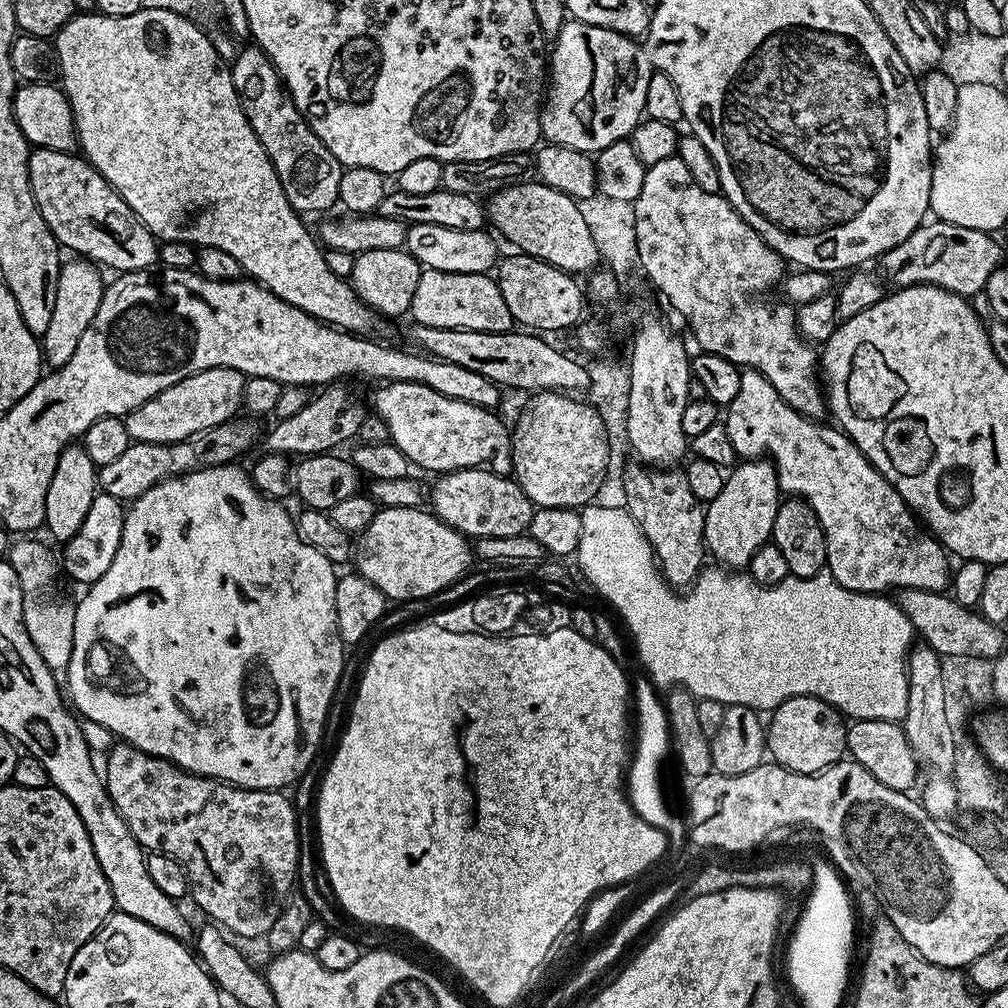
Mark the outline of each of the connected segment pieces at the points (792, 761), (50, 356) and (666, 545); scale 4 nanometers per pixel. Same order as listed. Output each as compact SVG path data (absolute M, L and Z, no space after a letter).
M795 696L771 709L770 716L772 721L769 719L766 724L766 752L775 763L789 768L791 772L821 772L831 764L845 759L848 751L846 720L838 709L833 708L826 701L813 696Z
M83 258L68 259L60 266L58 290L54 294L54 314L42 337L42 360L52 370L66 366L66 362L74 358L74 350L78 350L78 338L82 338L90 322L94 322L94 314L98 314L98 306L106 287L106 280L100 277L101 269L92 261Z
M632 462L624 469L624 478L626 511L634 518L646 542L652 547L652 555L661 574L673 588L687 589L695 584L706 564L705 505L690 490L684 470L665 470Z

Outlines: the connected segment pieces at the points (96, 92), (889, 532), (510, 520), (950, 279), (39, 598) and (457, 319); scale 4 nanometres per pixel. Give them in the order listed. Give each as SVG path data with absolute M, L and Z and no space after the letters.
M142 7L134 14L125 16L106 16L92 10L89 16L77 14L56 32L54 37L56 67L58 69L58 84L64 89L70 102L72 117L76 123L76 138L79 151L85 160L92 164L118 190L118 194L138 214L138 218L152 231L157 241L173 240L174 242L190 243L200 248L217 248L226 250L234 258L238 258L241 269L257 284L269 288L274 295L282 298L282 302L290 302L290 306L298 306L307 316L322 320L333 328L353 334L371 333L372 323L378 320L378 313L353 290L351 283L345 277L334 274L330 266L326 266L325 249L318 243L317 237L303 224L301 213L295 212L286 198L286 190L282 190L282 182L278 182L278 174L262 146L258 142L258 134L250 126L246 114L240 105L238 94L234 90L232 69L214 50L206 34L194 22L185 16L174 14L170 10L154 10Z
M751 370L741 371L738 394L727 404L726 412L728 417L723 417L722 423L730 434L730 442L734 442L737 457L744 460L767 457L776 468L781 493L806 500L814 510L826 538L827 571L843 588L851 592L884 594L889 591L887 588L917 588L943 593L949 587L950 556L944 545L925 531L898 490L894 490L891 482L839 427L827 428L827 423L807 420L786 403L763 374Z
M463 468L435 477L431 511L444 524L457 528L465 537L525 535L534 506L515 479L499 476L486 468Z
M933 219L916 228L914 234L906 238L906 242L884 253L882 257L884 276L896 288L909 288L915 284L933 284L965 298L979 297L984 291L990 274L994 274L994 270L1002 263L1000 244L996 239L997 237L991 232L970 230L970 226L954 226L945 220Z
M20 538L11 545L6 553L8 564L18 574L20 589L24 591L24 625L28 627L30 638L42 654L46 666L52 670L52 677L57 682L67 681L70 654L77 651L76 644L76 616L78 612L60 596L52 593L52 583L58 572L58 556L51 552L44 544L39 544L34 538Z
M424 268L414 290L410 316L417 324L438 326L439 328L461 328L462 330L482 330L483 332L513 331L514 321L502 290L491 275L458 274Z

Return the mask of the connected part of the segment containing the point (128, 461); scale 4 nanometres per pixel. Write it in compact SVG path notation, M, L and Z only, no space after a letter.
M233 418L218 426L210 426L210 430L198 430L198 434L190 434L178 442L159 444L158 442L129 443L128 449L110 466L98 469L98 488L100 492L110 494L121 502L137 500L146 490L156 484L168 480L172 476L185 476L188 472L197 472L203 468L213 468L223 464L239 461L243 452L257 447L262 436L261 421L256 418L240 420Z

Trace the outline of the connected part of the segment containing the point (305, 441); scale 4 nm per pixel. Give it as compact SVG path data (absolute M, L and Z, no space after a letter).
M344 382L327 385L323 390L317 391L320 393L317 396L313 395L308 404L302 406L302 410L298 410L298 414L276 420L273 428L263 433L263 451L278 452L288 458L322 456L339 449L336 447L347 440L355 441L366 409L363 402L346 385Z

